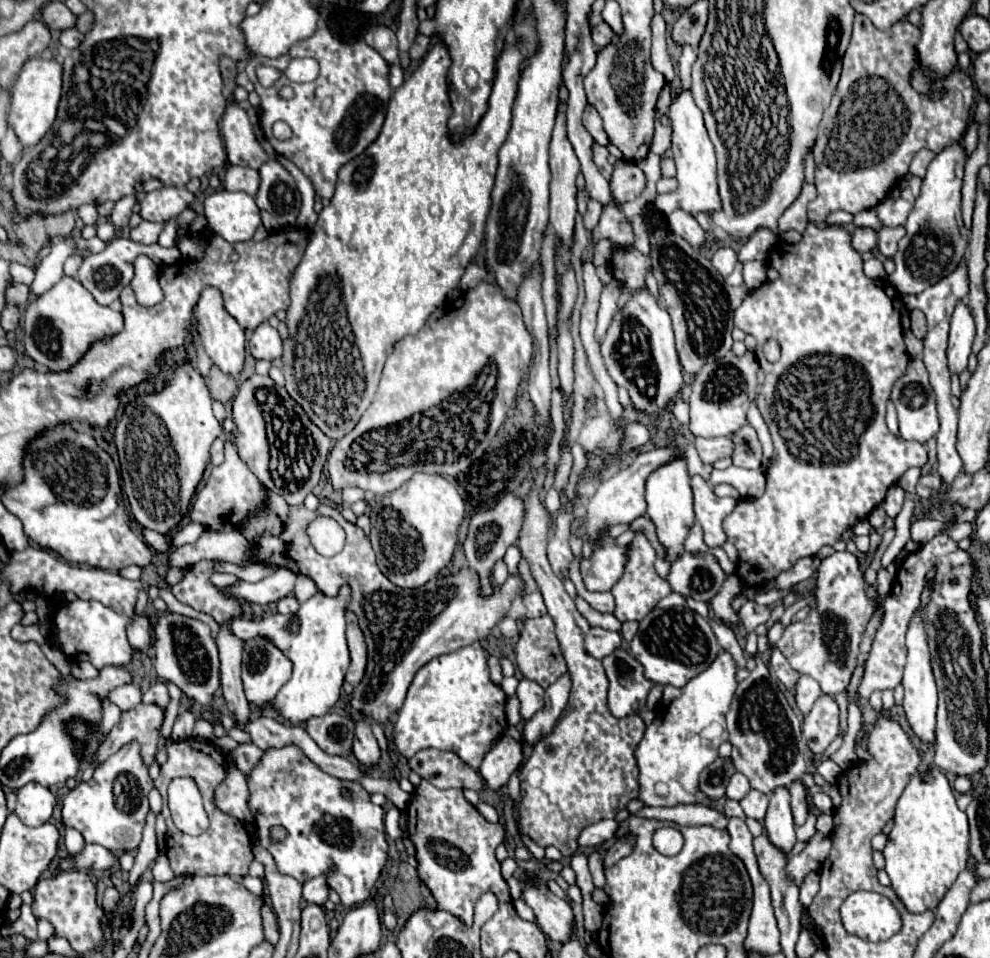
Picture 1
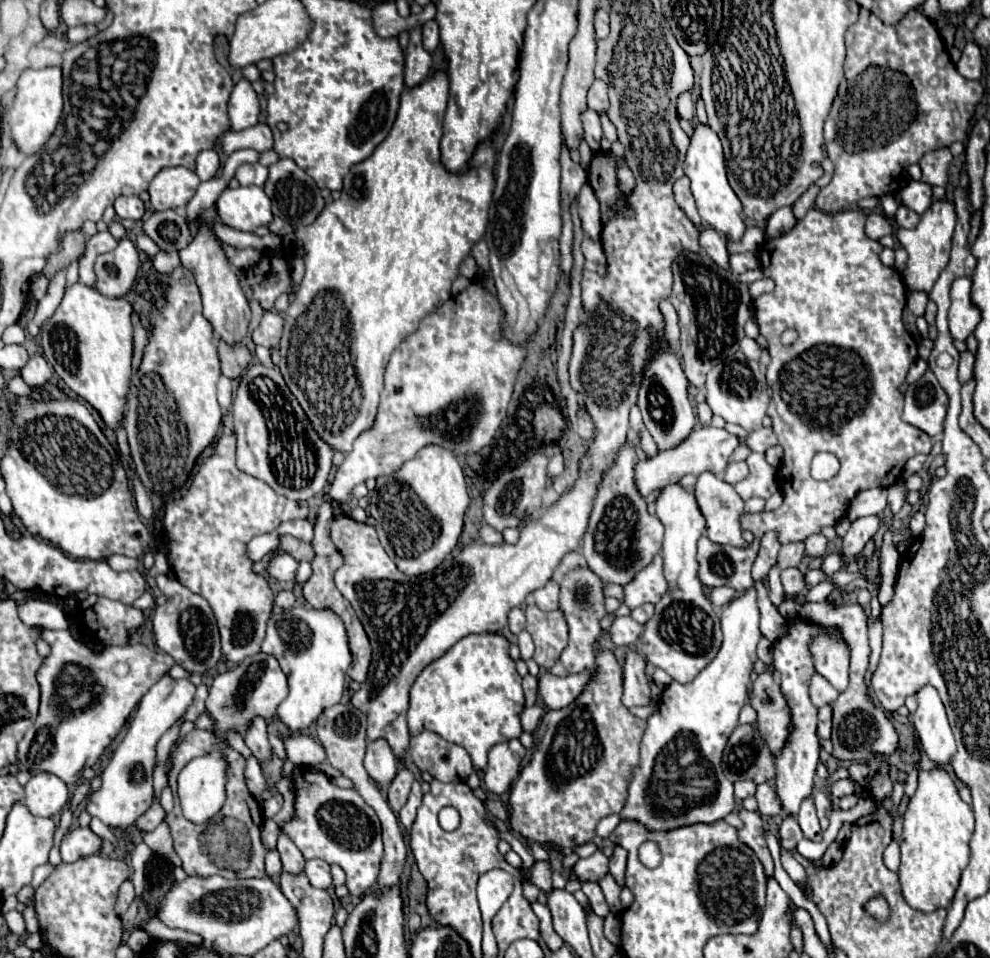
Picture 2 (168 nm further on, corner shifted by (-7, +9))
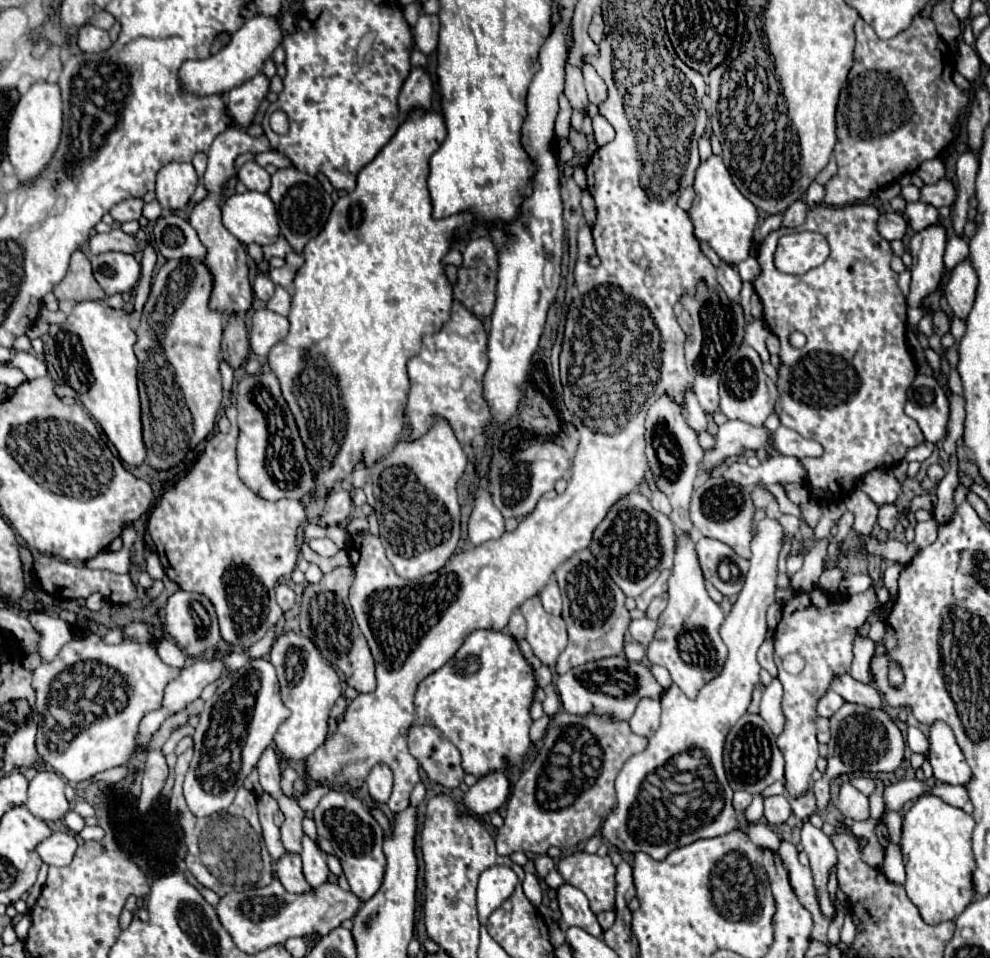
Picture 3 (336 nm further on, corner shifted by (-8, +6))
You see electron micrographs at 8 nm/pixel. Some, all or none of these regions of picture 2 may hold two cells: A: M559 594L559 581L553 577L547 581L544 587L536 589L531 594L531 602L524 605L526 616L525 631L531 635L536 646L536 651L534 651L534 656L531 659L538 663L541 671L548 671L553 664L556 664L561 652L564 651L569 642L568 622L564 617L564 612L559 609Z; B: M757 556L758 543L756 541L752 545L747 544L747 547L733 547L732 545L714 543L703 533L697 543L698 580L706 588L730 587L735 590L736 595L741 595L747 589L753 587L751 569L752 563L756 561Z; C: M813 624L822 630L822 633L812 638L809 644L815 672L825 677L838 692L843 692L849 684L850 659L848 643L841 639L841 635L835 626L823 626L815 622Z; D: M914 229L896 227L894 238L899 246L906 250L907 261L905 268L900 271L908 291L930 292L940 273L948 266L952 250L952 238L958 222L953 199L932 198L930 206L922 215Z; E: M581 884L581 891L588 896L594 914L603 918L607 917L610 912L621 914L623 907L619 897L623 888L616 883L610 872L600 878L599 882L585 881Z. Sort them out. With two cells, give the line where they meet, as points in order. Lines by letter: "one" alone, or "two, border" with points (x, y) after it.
A: two, border (531, 602), (546, 611), (558, 608)
B: one
C: one
D: one
E: two, border (599, 882), (604, 901), (611, 911)

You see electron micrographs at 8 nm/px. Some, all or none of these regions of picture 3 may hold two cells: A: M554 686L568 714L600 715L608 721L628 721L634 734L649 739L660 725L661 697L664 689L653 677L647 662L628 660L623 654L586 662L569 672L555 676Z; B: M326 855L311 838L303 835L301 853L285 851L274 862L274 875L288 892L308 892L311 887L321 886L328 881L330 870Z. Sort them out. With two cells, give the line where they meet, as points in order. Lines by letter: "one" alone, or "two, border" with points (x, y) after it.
A: two, border (659, 701), (643, 697), (636, 704), (634, 711), (627, 720)
B: two, border (300, 853), (302, 873), (312, 886)

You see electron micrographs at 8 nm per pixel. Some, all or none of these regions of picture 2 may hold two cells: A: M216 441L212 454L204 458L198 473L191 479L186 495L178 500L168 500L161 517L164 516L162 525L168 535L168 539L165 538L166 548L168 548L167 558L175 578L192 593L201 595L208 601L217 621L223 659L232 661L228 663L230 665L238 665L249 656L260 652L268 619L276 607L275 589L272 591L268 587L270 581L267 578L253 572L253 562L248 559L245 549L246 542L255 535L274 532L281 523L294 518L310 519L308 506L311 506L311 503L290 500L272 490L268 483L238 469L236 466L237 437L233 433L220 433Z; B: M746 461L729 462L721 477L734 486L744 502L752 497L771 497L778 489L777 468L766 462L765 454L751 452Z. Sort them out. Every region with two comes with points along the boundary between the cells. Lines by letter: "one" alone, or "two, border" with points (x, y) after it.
A: one
B: two, border (746, 461), (748, 474), (742, 480), (732, 485)

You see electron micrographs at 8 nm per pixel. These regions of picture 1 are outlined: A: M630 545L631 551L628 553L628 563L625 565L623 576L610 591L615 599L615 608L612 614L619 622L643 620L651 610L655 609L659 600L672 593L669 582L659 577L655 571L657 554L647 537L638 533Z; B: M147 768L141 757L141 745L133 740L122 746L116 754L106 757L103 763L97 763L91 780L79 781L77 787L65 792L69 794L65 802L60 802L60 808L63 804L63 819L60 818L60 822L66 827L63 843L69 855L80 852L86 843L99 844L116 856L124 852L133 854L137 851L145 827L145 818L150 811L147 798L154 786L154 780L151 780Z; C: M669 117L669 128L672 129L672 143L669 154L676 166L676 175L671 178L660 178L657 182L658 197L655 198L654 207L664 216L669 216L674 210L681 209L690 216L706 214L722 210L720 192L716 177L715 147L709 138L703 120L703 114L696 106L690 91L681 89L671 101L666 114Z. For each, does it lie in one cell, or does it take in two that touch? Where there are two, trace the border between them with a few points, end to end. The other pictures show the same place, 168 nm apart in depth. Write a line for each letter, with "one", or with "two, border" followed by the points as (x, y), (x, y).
A: one
B: two, border (66, 828), (74, 827), (82, 835), (85, 843)
C: two, border (675, 177), (677, 187), (671, 192), (659, 195)

